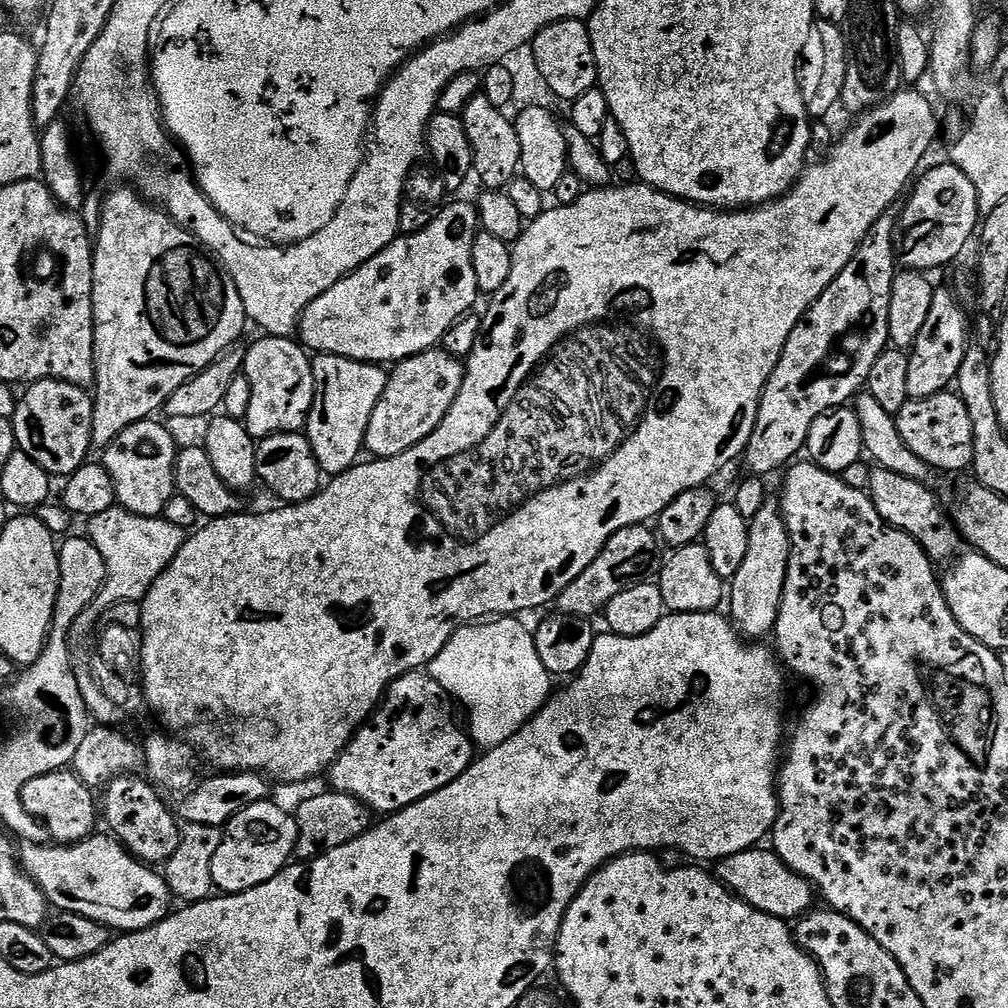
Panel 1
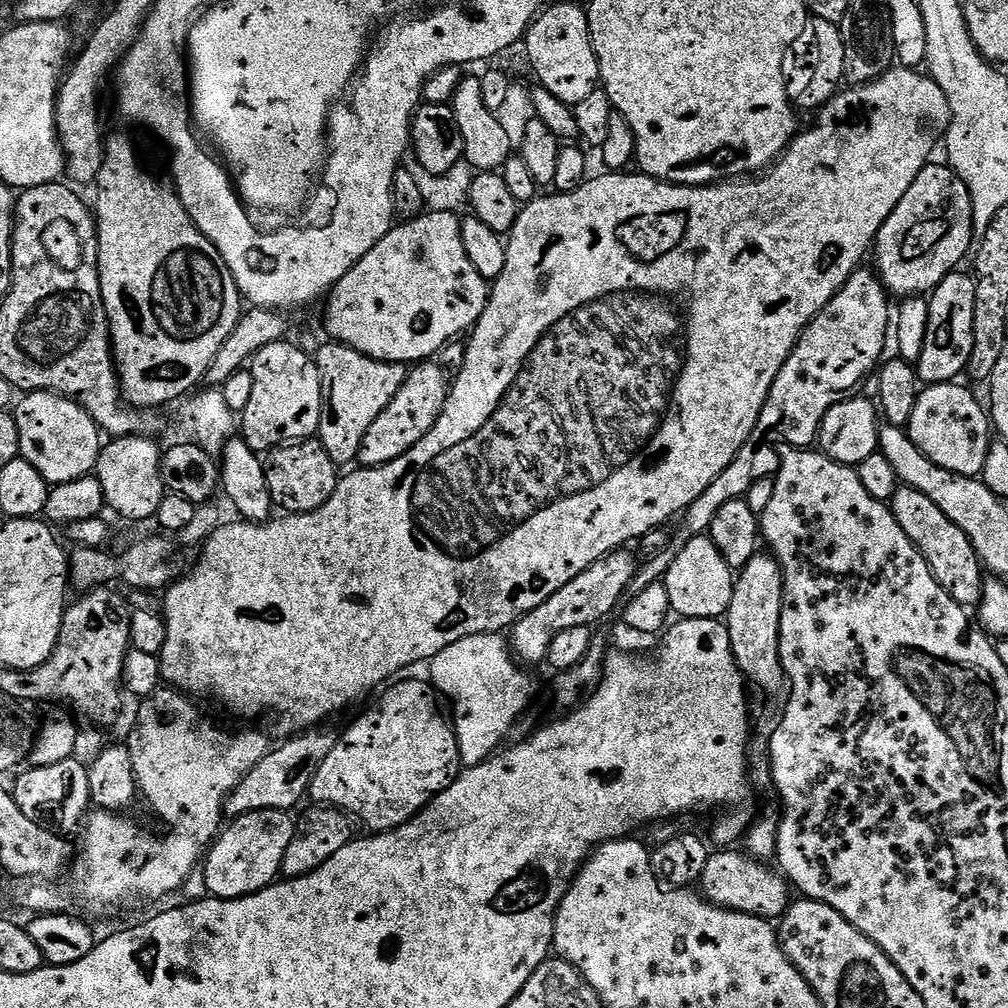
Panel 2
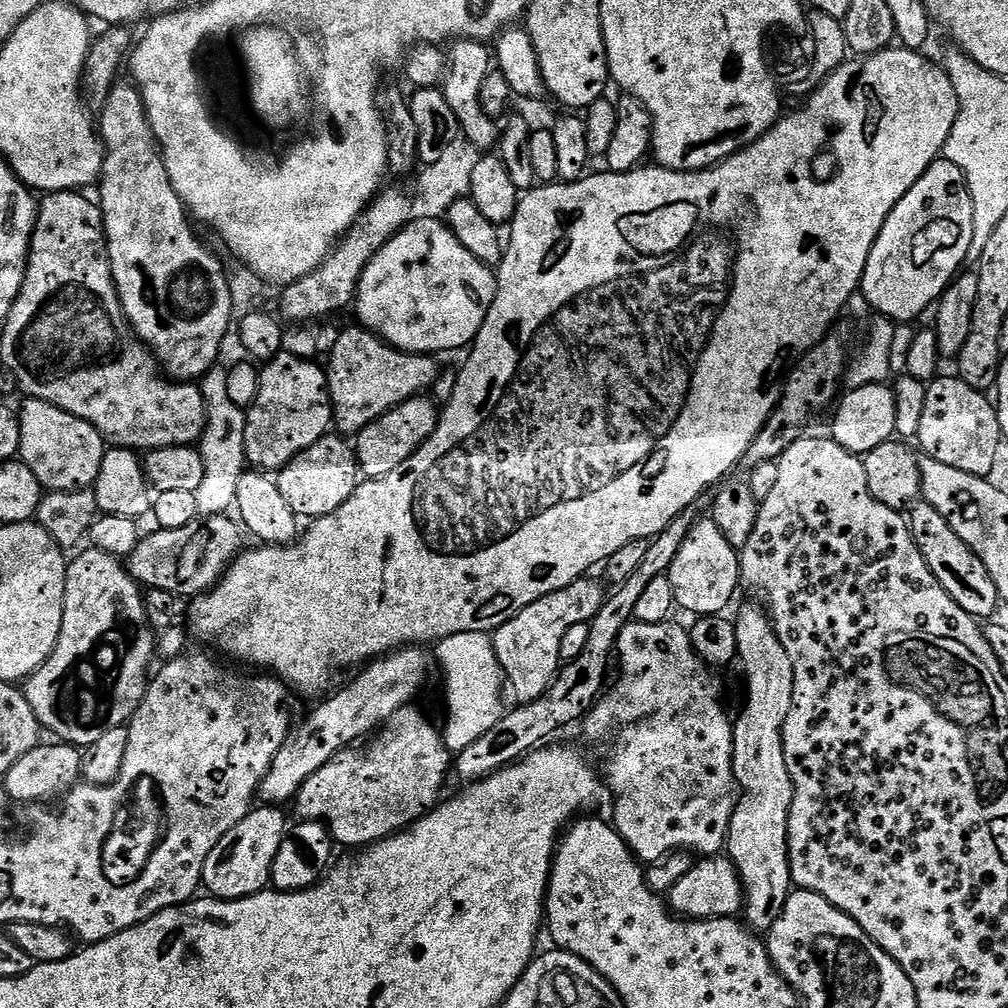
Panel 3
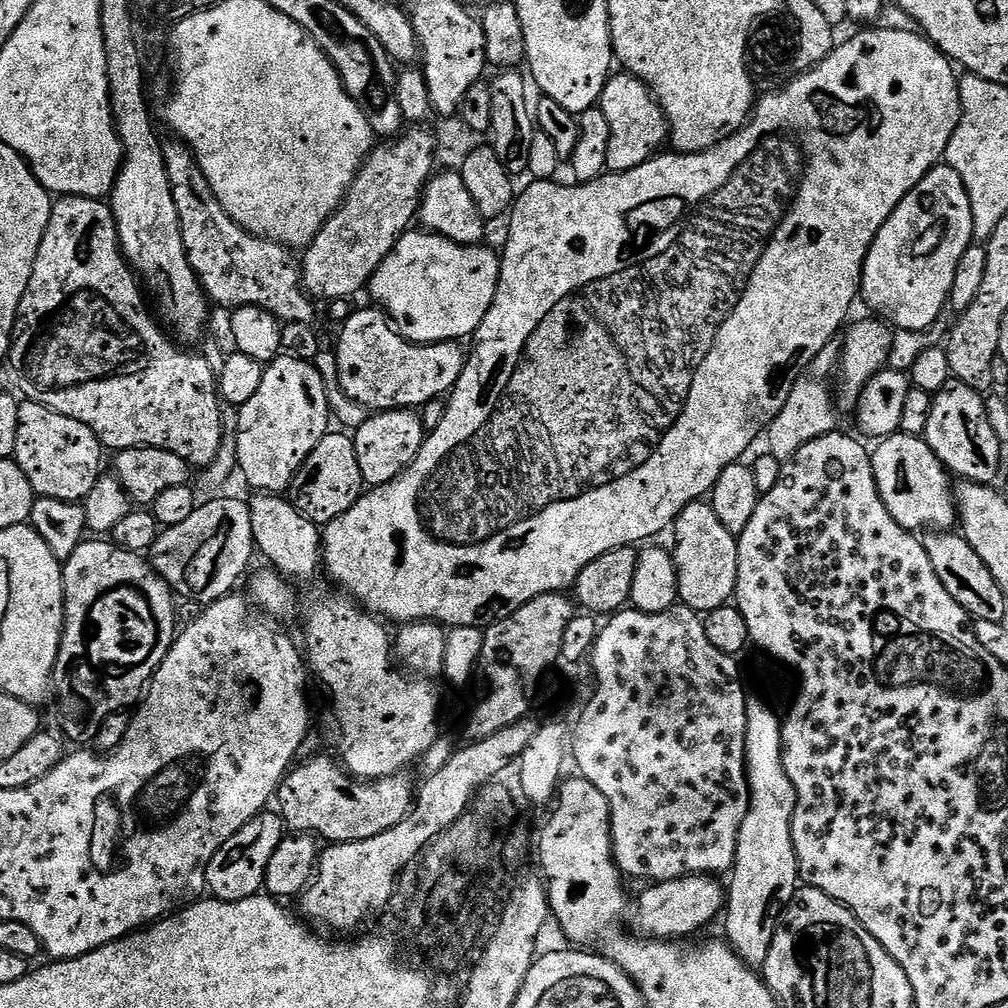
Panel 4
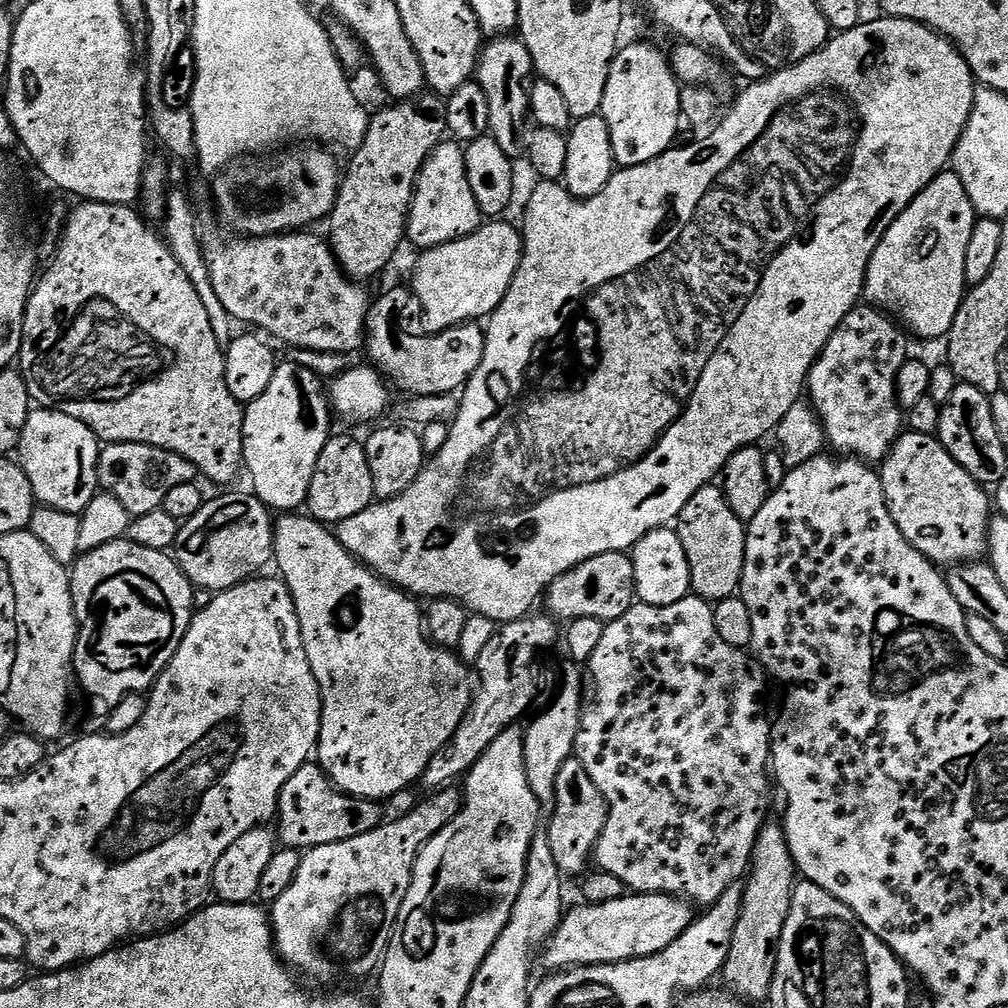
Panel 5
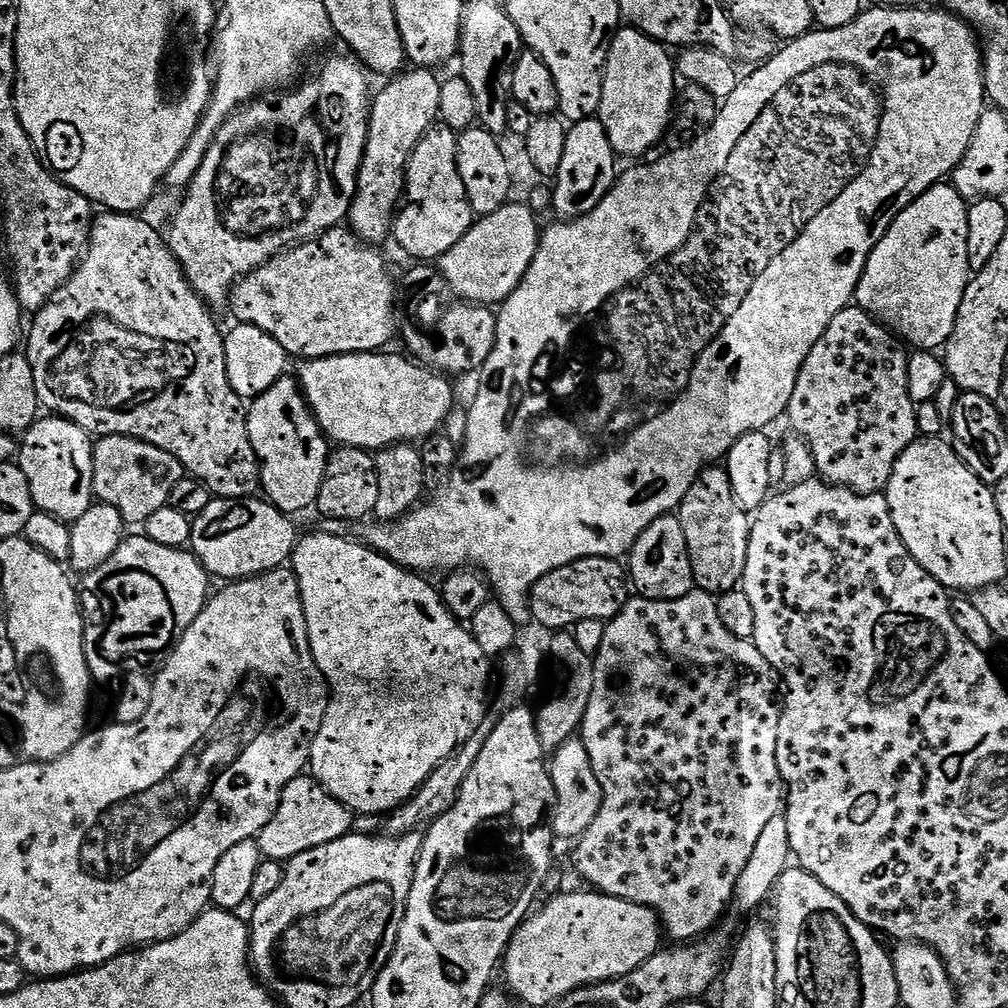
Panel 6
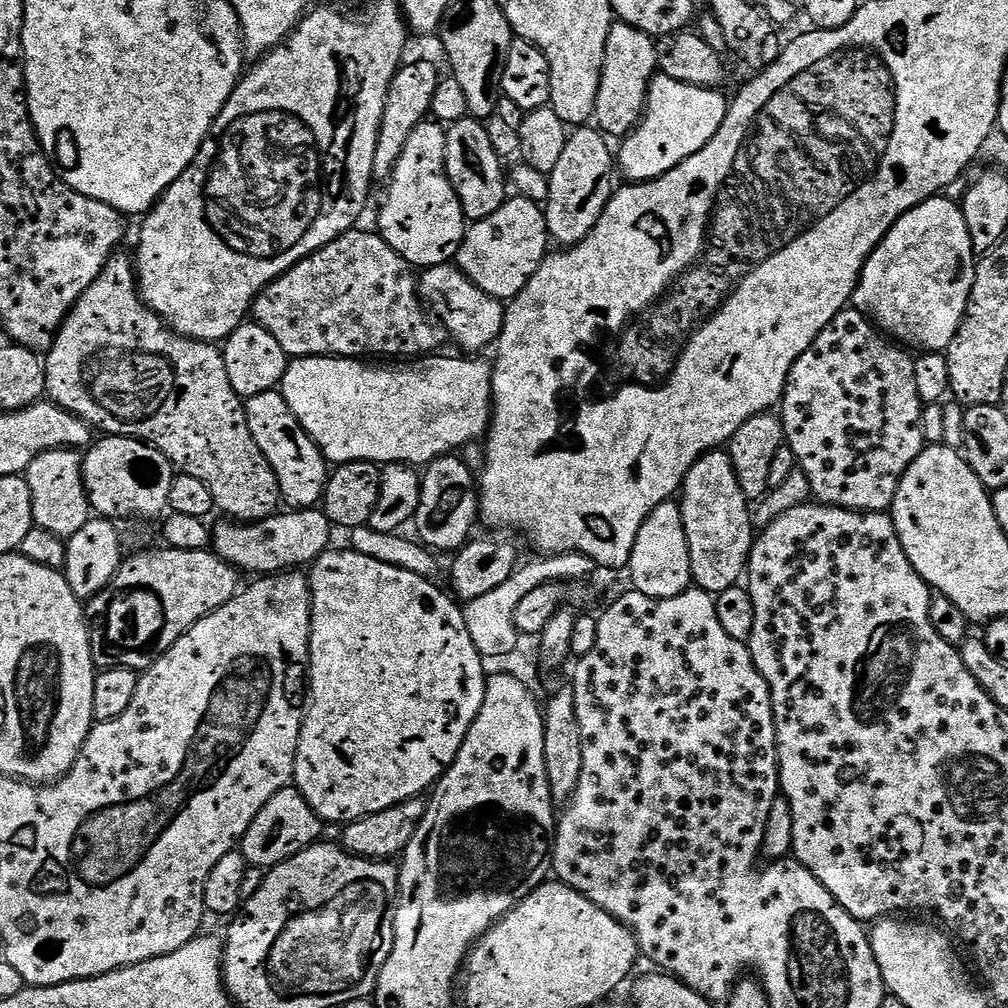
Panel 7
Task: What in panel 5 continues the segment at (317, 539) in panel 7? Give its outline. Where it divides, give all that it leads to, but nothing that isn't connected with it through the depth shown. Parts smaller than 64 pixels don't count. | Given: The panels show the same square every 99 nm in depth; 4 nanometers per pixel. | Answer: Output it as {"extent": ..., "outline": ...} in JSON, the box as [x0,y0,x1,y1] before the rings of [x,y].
{"extent":[174,494,274,592],"outline":[[[226,494],[207,499],[194,518],[185,521],[179,530],[174,559],[186,574],[193,587],[224,592],[243,580],[259,575],[267,563],[273,561],[274,520],[271,511],[254,494]]]}

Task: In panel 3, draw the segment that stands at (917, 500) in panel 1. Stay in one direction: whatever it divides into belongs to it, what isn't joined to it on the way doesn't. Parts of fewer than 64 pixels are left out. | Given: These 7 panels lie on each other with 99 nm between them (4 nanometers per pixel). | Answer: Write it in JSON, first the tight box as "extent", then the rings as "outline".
{"extent":[906,502,1001,618],"outline":[[[923,502],[911,505],[906,519],[922,558],[926,558],[926,566],[930,566],[934,578],[938,578],[942,590],[946,590],[946,594],[950,594],[950,598],[954,598],[954,602],[958,602],[958,606],[966,610],[966,614],[977,618],[995,617],[992,615],[996,612],[996,604],[1001,603],[998,590],[988,577],[986,566],[982,566],[982,558],[978,558],[978,554],[974,554],[974,550],[970,550],[970,546],[966,546],[966,542],[962,542],[958,534],[954,534],[950,522],[946,522],[946,518],[942,518],[942,514],[934,510],[934,506]]]}

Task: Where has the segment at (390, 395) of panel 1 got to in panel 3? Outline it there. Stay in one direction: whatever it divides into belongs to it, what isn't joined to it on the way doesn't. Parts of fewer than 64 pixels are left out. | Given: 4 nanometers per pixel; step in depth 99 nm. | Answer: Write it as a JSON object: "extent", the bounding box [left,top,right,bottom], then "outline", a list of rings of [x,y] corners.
{"extent":[354,394,438,477],"outline":[[[421,394],[402,402],[358,433],[354,440],[354,451],[357,465],[365,477],[381,476],[390,474],[390,470],[398,470],[398,466],[402,466],[402,462],[406,462],[406,458],[417,452],[430,438],[430,434],[434,434],[438,408],[435,408],[428,398]]]}

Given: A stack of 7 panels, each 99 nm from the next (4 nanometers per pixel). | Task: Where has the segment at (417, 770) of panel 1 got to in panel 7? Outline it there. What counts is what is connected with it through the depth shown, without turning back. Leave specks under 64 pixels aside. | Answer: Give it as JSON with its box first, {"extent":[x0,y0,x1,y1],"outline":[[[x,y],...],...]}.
{"extent":[238,786,322,870],"outline":[[[289,786],[274,794],[274,798],[270,798],[270,802],[262,806],[238,848],[251,867],[271,870],[317,843],[321,839],[320,827],[322,821],[315,810],[307,804],[302,793]]]}

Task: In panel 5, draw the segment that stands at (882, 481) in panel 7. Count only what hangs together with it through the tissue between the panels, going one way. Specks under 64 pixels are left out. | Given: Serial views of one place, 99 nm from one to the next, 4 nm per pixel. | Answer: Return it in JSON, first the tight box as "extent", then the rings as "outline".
{"extent":[806,306,910,462],"outline":[[[857,306],[850,314],[846,314],[838,330],[834,330],[830,342],[826,342],[826,346],[820,351],[814,366],[808,371],[806,396],[810,407],[824,428],[825,441],[831,447],[833,444],[841,457],[865,462],[883,462],[891,448],[896,445],[896,439],[901,436],[902,409],[896,399],[896,378],[904,361],[910,356],[907,346],[904,345],[903,335],[905,333],[883,311],[872,306]]]}

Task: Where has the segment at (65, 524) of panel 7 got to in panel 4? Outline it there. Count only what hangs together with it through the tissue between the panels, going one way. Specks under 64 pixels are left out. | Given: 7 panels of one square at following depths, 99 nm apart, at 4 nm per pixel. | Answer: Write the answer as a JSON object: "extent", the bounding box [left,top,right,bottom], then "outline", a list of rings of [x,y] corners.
{"extent":[16,399,102,502],"outline":[[[25,399],[18,410],[18,446],[16,465],[30,478],[37,497],[82,502],[94,490],[94,482],[102,475],[100,439],[82,422],[66,418],[46,406]]]}

